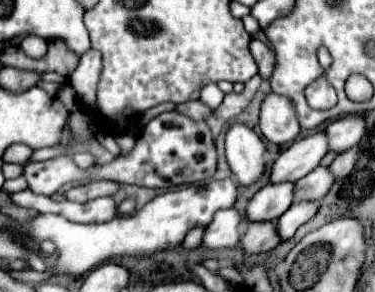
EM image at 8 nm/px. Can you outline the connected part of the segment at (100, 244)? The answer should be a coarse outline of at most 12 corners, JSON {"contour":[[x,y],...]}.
{"contour":[[233,178],[189,184],[133,216],[75,224],[39,214],[53,274],[81,276],[107,258],[175,248],[237,200]]}

